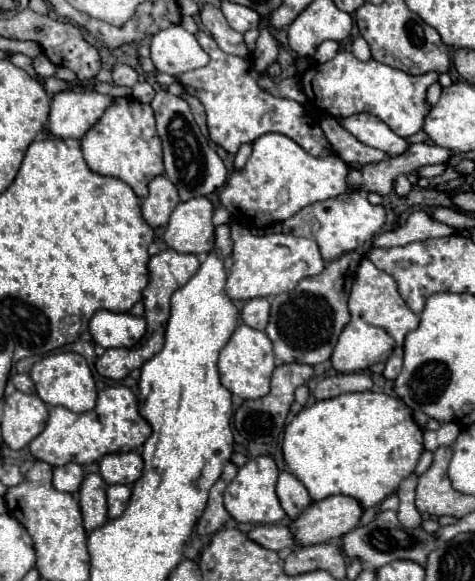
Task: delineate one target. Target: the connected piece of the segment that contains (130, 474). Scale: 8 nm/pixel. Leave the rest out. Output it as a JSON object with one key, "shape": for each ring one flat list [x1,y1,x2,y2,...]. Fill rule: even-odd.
{"shape":[[139,452,107,454,99,462,99,474,107,484,133,486,143,472,143,458]]}

